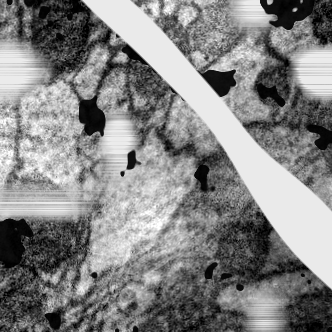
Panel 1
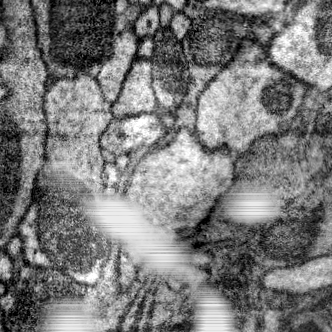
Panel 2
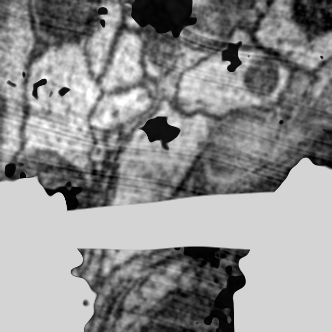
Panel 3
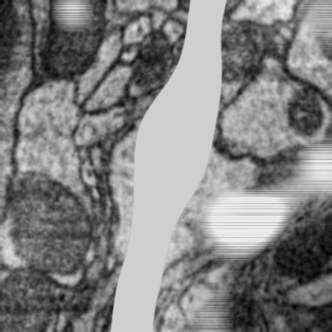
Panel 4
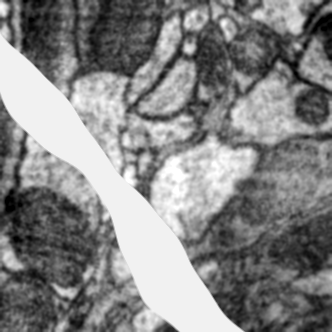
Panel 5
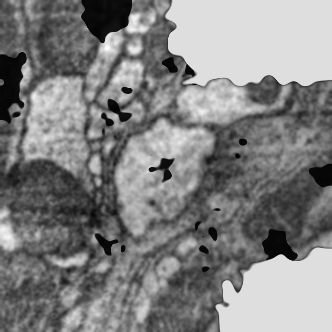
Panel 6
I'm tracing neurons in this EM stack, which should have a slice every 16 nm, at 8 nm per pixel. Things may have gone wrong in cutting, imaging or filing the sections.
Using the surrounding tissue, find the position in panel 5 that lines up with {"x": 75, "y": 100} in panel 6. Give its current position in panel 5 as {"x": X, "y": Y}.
{"x": 114, "y": 99}

